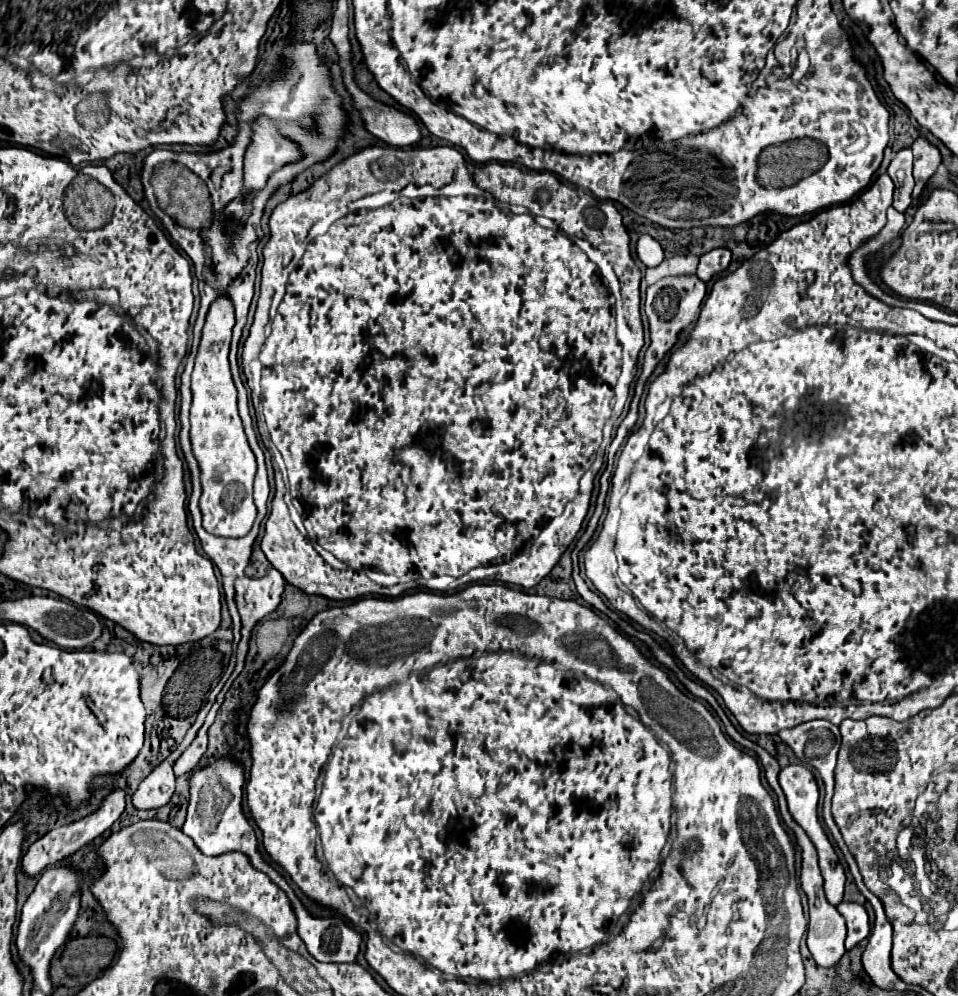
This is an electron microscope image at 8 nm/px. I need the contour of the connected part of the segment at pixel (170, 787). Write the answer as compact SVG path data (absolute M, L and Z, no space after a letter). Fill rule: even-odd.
M189 729L185 739L181 741L181 745L161 763L157 765L147 779L143 779L143 783L139 785L139 789L133 795L133 805L137 809L159 809L163 805L169 803L171 795L175 793L175 775L173 775L173 763L177 761L177 757L187 749L187 745L195 739L197 731Z

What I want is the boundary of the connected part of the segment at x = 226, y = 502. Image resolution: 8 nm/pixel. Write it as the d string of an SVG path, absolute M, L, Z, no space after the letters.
M219 297L209 309L191 377L191 443L201 467L203 495L199 507L203 513L203 529L217 537L239 539L251 531L257 517L257 507L253 503L253 479L257 463L243 433L243 423L237 411L237 389L233 385L227 361L233 325L233 305L227 297Z

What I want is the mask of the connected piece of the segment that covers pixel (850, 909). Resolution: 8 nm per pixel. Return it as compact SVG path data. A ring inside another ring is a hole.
M839 903L837 911L845 917L847 921L847 939L845 939L845 947L853 949L857 943L861 943L865 937L869 937L869 915L865 911L863 905L859 903Z

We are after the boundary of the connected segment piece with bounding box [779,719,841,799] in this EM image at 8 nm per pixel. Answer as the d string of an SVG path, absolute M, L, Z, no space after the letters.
M815 719L815 721L801 723L793 729L779 731L779 737L795 751L795 755L807 767L819 771L819 775L825 781L825 791L829 799L835 787L833 771L837 763L837 751L841 747L839 727L825 719Z

